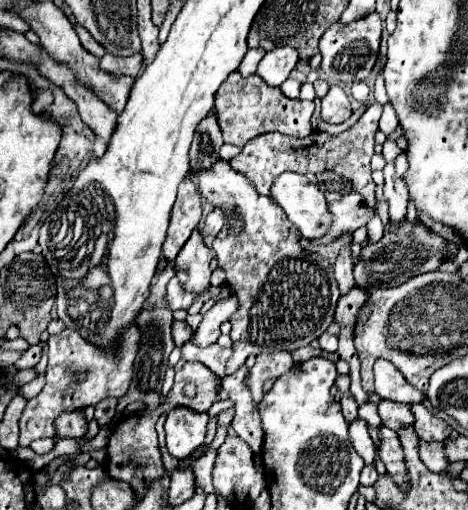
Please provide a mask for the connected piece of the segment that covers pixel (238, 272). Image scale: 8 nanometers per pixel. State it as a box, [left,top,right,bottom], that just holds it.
[190,159,340,373]

